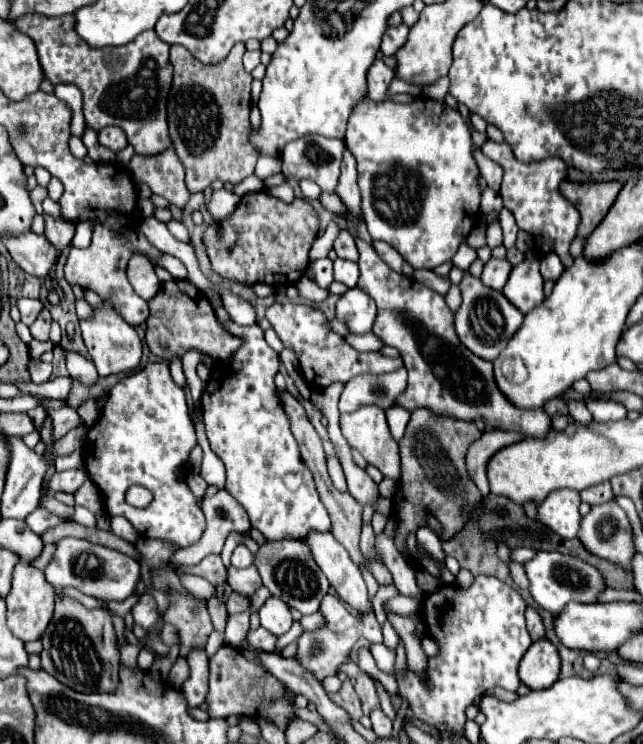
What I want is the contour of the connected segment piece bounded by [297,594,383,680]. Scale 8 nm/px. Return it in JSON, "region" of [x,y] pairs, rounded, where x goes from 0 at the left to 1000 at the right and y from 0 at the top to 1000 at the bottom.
{"region":[[[509,798],[509,804],[502,804],[499,809],[499,823],[505,825],[505,833],[509,833],[509,841],[502,847],[493,847],[493,849],[474,849],[465,855],[465,874],[462,874],[462,884],[468,887],[468,892],[484,901],[490,909],[496,909],[499,914],[505,909],[515,909],[524,903],[524,895],[537,887],[543,887],[543,879],[552,868],[552,863],[558,858],[571,858],[575,864],[594,864],[596,853],[593,841],[583,831],[583,823],[571,823],[571,825],[546,825],[537,815],[530,815],[530,809]]]}

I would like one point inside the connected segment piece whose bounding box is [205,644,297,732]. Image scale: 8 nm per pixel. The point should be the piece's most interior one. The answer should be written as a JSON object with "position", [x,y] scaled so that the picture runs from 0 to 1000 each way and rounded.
{"position":[369,923]}

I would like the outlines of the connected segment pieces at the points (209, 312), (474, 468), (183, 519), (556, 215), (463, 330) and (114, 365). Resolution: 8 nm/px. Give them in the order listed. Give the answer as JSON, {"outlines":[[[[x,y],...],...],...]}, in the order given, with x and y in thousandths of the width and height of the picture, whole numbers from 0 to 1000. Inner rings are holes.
{"outlines":[[[[294,376],[253,379],[247,392],[232,403],[232,417],[235,422],[229,427],[226,460],[232,470],[250,484],[263,487],[266,481],[285,478],[297,468],[325,476],[331,484],[356,484],[359,476],[375,465],[372,454],[344,438],[322,398],[309,392]]],[[[757,578],[748,583],[748,589],[742,589],[723,613],[726,621],[726,637],[733,637],[729,642],[739,648],[739,653],[745,656],[745,661],[751,667],[760,664],[760,651],[757,651],[757,640],[754,640],[754,624],[757,618],[779,602],[798,597],[810,591],[810,583],[801,581],[782,581],[782,578]]],[[[238,487],[173,522],[157,562],[138,578],[129,597],[129,618],[142,645],[163,669],[170,694],[194,694],[216,718],[253,723],[288,737],[313,723],[319,702],[303,667],[285,642],[275,640],[275,629],[291,621],[303,597],[303,575],[291,554],[285,522],[266,511],[257,487]],[[207,651],[238,661],[238,675],[229,683],[207,683],[194,675],[194,661]]],[[[757,188],[751,194],[751,207],[773,218],[782,226],[782,247],[779,247],[779,266],[782,277],[792,280],[804,296],[804,304],[816,312],[823,312],[832,320],[832,333],[838,341],[863,339],[869,341],[876,358],[888,358],[885,344],[885,328],[894,320],[894,309],[900,301],[900,285],[869,261],[866,250],[882,237],[882,223],[869,212],[848,212],[829,220],[807,218],[795,199],[788,194],[773,194],[767,188]]],[[[729,363],[720,366],[720,376],[714,382],[717,387],[717,411],[708,419],[708,446],[714,457],[745,481],[751,484],[770,484],[779,470],[788,465],[801,444],[813,433],[813,419],[798,411],[779,390],[767,390],[748,379],[748,374],[739,374]]],[[[160,406],[160,414],[148,417],[148,425],[142,430],[126,430],[126,446],[129,446],[132,465],[151,492],[154,505],[201,500],[201,497],[213,495],[213,489],[219,487],[219,457],[216,457],[210,441],[204,435],[191,433],[191,427],[185,427],[185,422],[179,422],[179,417],[173,417],[170,406]]]]}

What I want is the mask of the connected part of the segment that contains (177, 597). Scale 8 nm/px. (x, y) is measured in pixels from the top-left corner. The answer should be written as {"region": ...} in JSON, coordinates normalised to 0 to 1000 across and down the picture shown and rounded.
{"region":[[[263,796],[260,801],[266,809],[253,831],[278,847],[281,882],[288,884],[297,868],[319,868],[322,855],[331,847],[328,828],[322,823],[319,806],[309,806],[303,798]]]}

